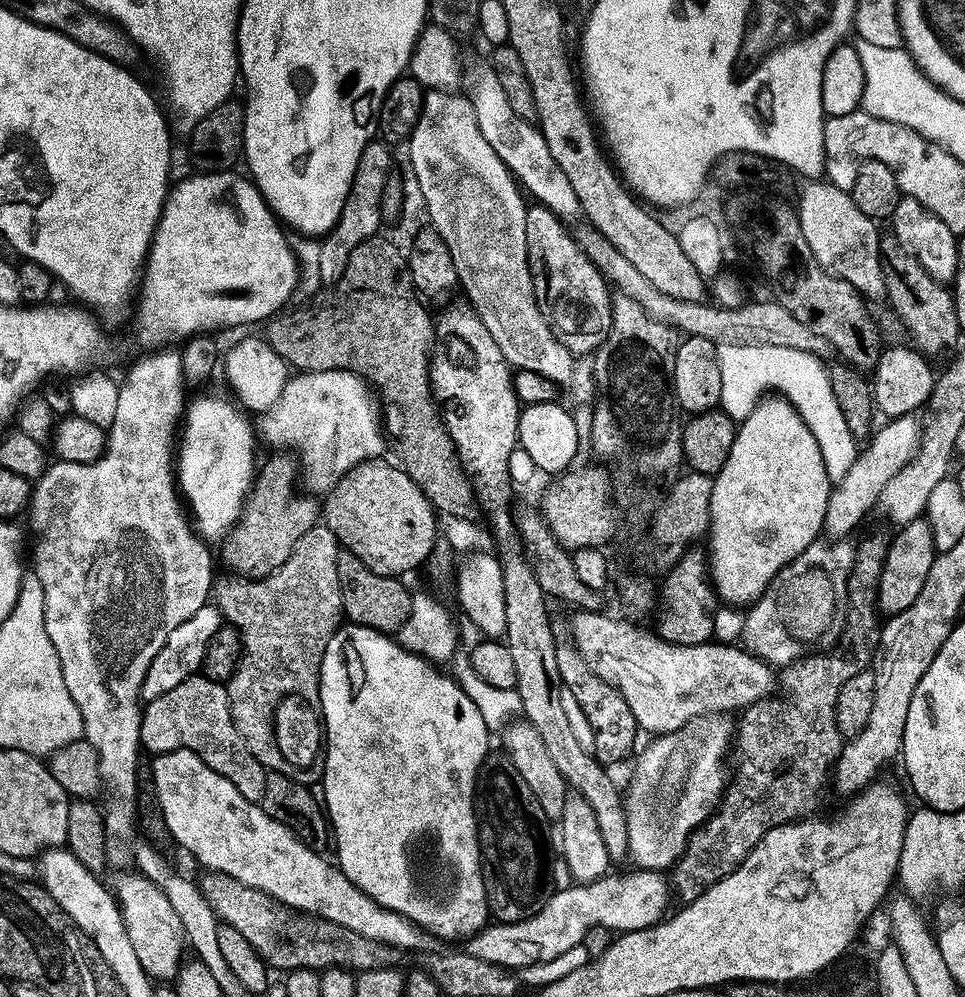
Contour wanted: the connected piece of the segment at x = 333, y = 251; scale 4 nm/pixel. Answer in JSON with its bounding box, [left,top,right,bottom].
[319,142,393,286]

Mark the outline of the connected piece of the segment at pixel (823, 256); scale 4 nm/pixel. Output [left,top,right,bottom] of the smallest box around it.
[798,178,885,301]

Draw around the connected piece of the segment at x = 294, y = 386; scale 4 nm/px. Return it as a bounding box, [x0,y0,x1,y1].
[258,370,386,494]

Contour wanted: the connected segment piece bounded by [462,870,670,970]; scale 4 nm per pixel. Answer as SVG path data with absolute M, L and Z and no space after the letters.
M632 870L629 876L605 874L589 884L573 883L545 899L534 916L513 924L489 923L480 932L463 941L462 950L482 958L482 962L497 964L509 970L521 970L535 964L545 964L566 950L581 947L583 936L592 926L601 924L616 934L637 932L659 924L669 915L670 880L660 870Z

